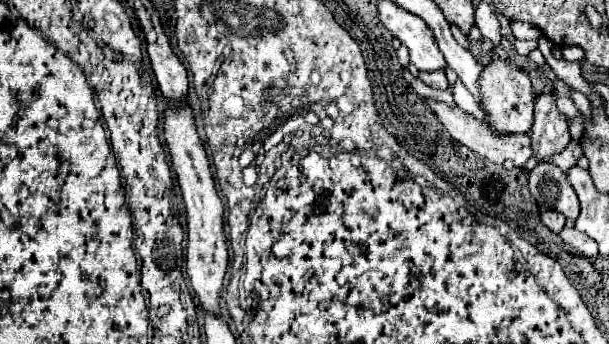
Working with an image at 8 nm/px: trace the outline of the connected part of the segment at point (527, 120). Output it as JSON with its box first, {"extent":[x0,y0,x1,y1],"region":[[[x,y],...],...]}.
{"extent":[480,60,534,134],"region":[[[494,60],[480,74],[480,108],[484,112],[484,122],[500,134],[526,134],[532,128],[532,110],[534,110],[534,90],[530,76],[516,64]]]}

